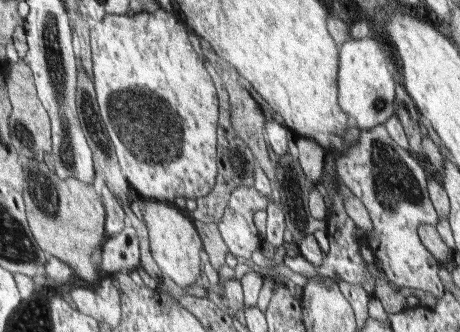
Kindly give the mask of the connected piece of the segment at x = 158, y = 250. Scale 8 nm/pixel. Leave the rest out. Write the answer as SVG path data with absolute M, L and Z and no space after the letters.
M143 198L143 200L142 217L144 217L146 229L148 229L152 257L156 261L162 277L166 276L176 285L187 289L200 275L200 249L205 243L192 220L188 219L187 215L180 215L180 211L174 205L154 199Z

